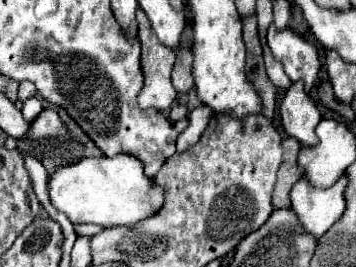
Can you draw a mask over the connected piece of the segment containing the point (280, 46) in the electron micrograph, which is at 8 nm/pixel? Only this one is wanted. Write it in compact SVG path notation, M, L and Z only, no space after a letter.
M274 24L268 30L268 46L274 52L274 56L282 62L288 78L292 82L304 80L304 86L310 92L312 86L316 84L320 70L316 48L290 28L276 30Z

